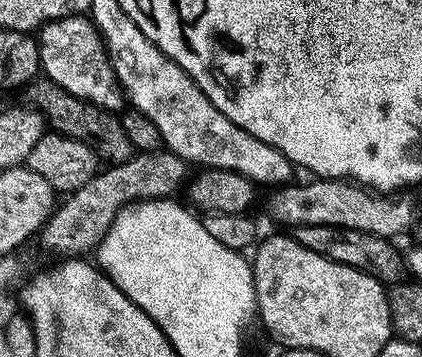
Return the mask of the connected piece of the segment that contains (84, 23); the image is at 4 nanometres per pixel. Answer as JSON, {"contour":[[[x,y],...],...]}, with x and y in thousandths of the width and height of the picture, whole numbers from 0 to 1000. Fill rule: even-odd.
{"contour":[[[211,48],[154,50],[140,62],[116,62],[95,87],[100,143],[100,207],[128,230],[152,258],[180,269],[242,308],[289,314],[301,305],[303,277],[280,235],[270,190],[261,182],[261,154],[230,73]]]}

